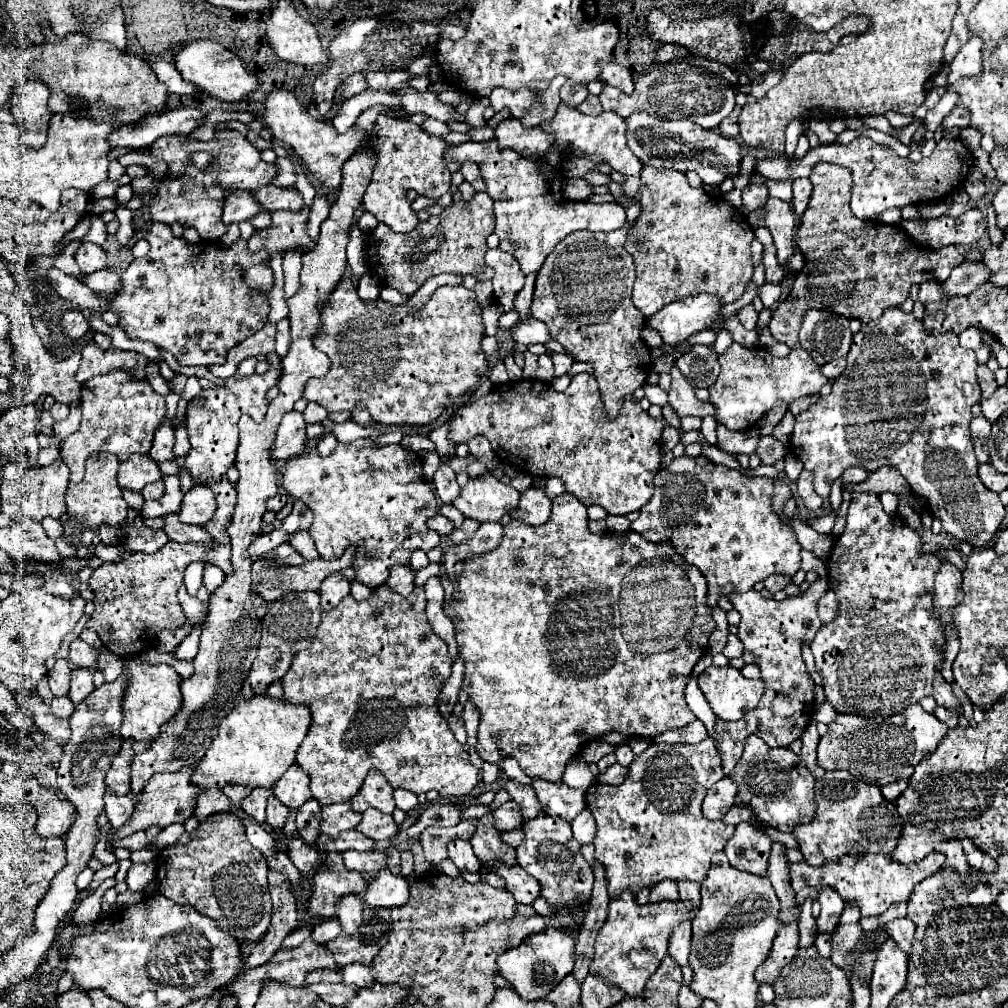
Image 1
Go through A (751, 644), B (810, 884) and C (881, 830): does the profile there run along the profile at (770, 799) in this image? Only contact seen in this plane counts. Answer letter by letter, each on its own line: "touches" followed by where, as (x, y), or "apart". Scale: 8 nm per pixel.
A: touches (760, 739)
B: apart
C: touches (815, 808)

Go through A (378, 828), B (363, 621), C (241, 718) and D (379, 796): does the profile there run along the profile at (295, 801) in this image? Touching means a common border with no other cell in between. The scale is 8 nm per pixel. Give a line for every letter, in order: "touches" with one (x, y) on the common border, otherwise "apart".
A: apart
B: touches (307, 776)
C: touches (282, 775)
D: apart

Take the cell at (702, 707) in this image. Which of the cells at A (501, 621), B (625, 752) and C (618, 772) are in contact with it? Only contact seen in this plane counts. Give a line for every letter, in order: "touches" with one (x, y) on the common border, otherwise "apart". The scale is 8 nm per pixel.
A: touches (685, 697)
B: apart
C: apart

